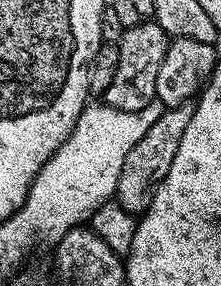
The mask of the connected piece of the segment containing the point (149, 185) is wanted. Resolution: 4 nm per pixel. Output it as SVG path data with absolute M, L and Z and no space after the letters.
M188 102L168 108L149 126L145 138L125 154L125 166L121 166L121 178L117 178L114 199L132 214L146 212L149 202L153 202L153 194L157 194L157 186L165 182L165 174L169 174L169 166L173 166L173 158L177 158L177 146L181 146L181 134L189 126L189 118L193 118L194 103Z

